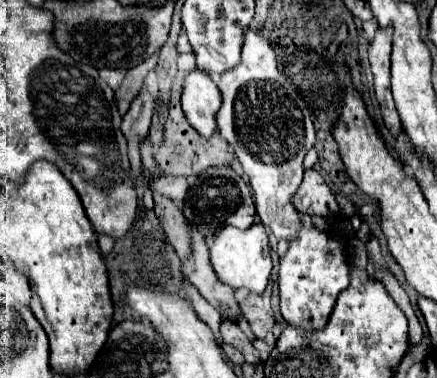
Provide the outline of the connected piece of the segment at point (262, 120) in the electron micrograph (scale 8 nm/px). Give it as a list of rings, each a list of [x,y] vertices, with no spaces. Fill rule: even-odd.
[[[246,31],[242,63],[220,75],[222,107],[216,115],[220,135],[232,145],[244,173],[250,177],[256,213],[260,221],[278,237],[294,239],[300,231],[298,211],[290,203],[302,181],[302,161],[314,147],[314,125],[310,111],[296,87],[278,71],[276,55],[268,41]]]

